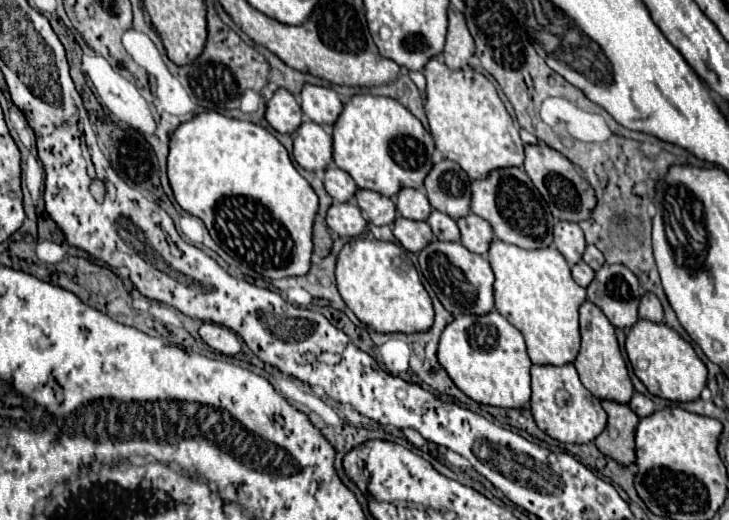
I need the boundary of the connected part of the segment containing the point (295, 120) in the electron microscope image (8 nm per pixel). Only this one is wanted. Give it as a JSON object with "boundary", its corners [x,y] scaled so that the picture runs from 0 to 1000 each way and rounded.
{"boundary":[[[384,169],[365,200],[365,231],[384,258],[401,258],[414,238],[414,208],[395,173]]]}

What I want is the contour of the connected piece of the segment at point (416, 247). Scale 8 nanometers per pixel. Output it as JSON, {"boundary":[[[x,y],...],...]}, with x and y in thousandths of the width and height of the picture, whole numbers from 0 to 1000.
{"boundary":[[[546,419],[540,427],[540,454],[549,462],[549,469],[560,481],[560,485],[576,485],[579,477],[584,477],[593,465],[593,442],[584,427],[571,427],[571,423],[557,423],[557,419]]]}

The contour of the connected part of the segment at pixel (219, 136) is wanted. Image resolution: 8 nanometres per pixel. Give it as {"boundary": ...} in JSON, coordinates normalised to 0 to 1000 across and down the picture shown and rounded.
{"boundary":[[[277,215],[266,223],[233,265],[230,342],[241,388],[255,408],[272,415],[291,450],[291,462],[321,500],[370,538],[417,531],[425,519],[431,481],[428,435],[436,408],[436,377],[403,323],[395,288],[365,246],[337,231],[310,227],[299,215]]]}

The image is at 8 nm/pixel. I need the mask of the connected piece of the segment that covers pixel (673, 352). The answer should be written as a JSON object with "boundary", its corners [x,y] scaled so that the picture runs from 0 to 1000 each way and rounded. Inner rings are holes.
{"boundary":[[[875,615],[864,635],[859,650],[859,677],[864,688],[864,700],[870,708],[870,719],[881,731],[881,738],[889,746],[892,758],[922,769],[922,773],[949,773],[960,765],[960,754],[968,742],[971,708],[957,688],[952,669],[916,623],[897,623],[886,615]],[[878,692],[889,696],[889,704],[872,704]]]}

